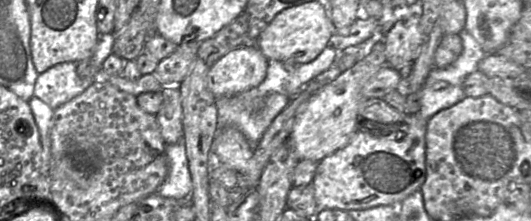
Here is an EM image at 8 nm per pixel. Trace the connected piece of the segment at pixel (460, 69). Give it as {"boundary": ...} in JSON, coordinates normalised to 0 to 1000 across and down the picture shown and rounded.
{"boundary":[[[872,131],[863,158],[872,208],[866,253],[838,308],[817,303],[789,412],[793,489],[787,516],[795,538],[806,543],[823,507],[878,443],[872,371],[883,335],[900,317],[902,281],[915,253],[878,136]]]}

